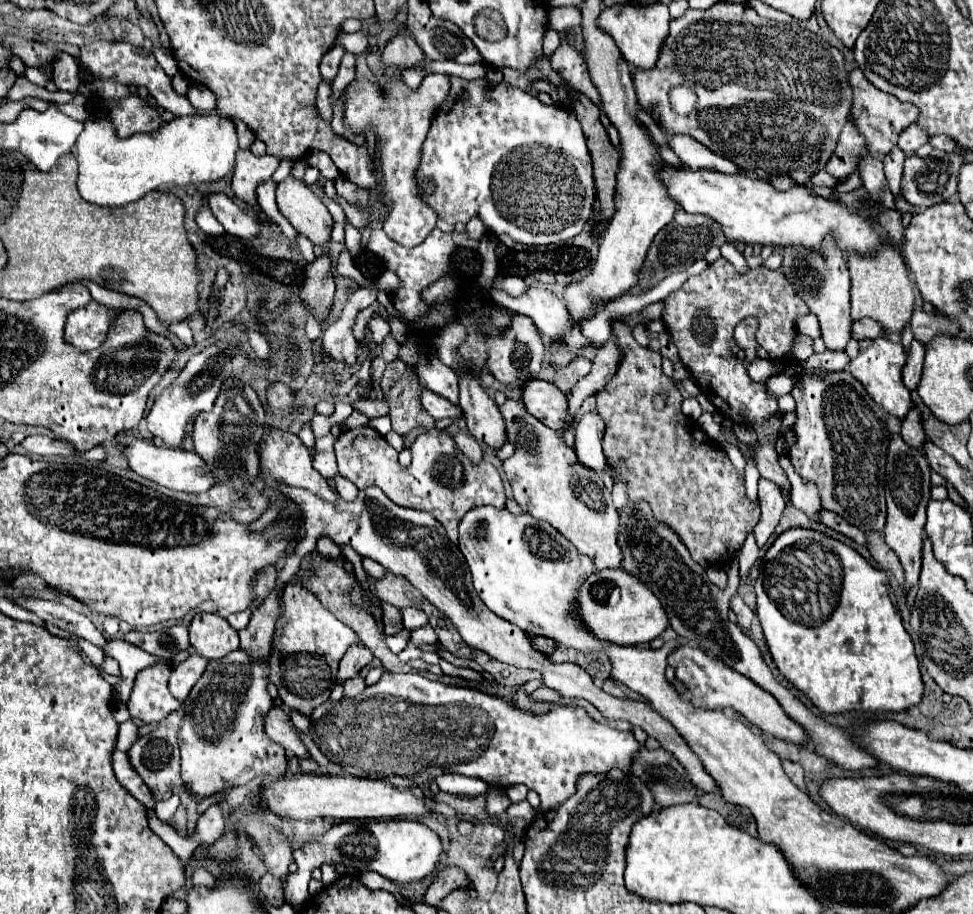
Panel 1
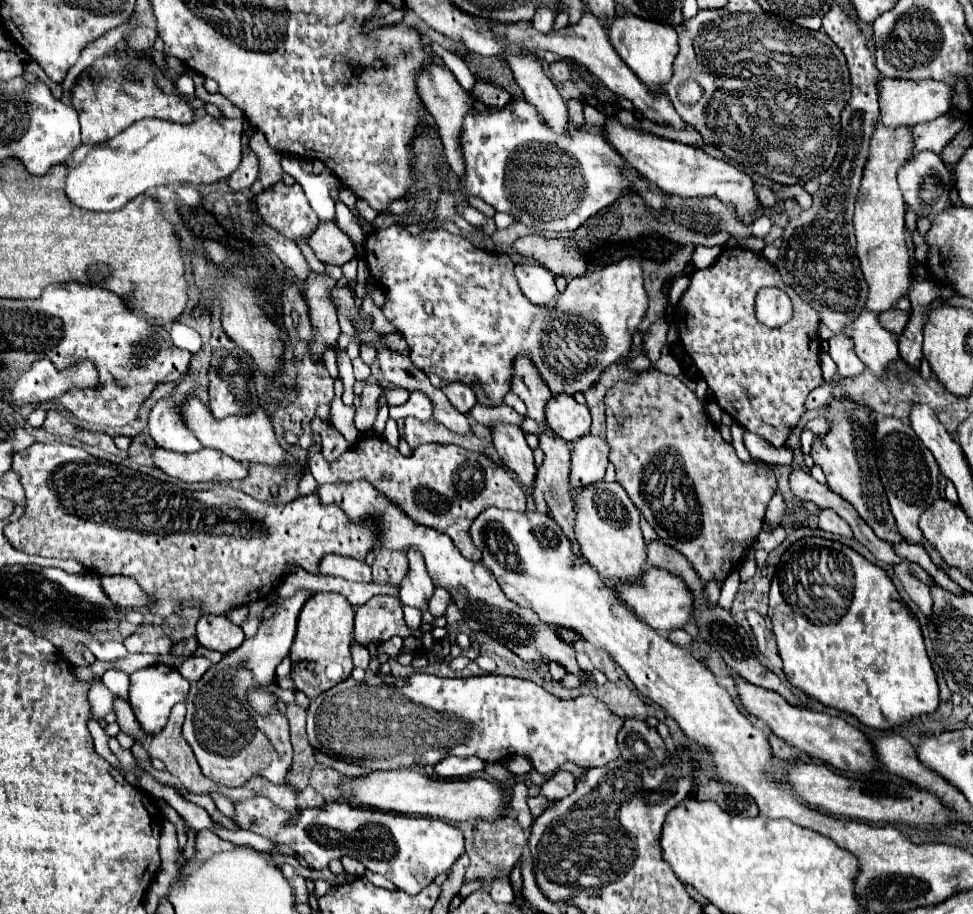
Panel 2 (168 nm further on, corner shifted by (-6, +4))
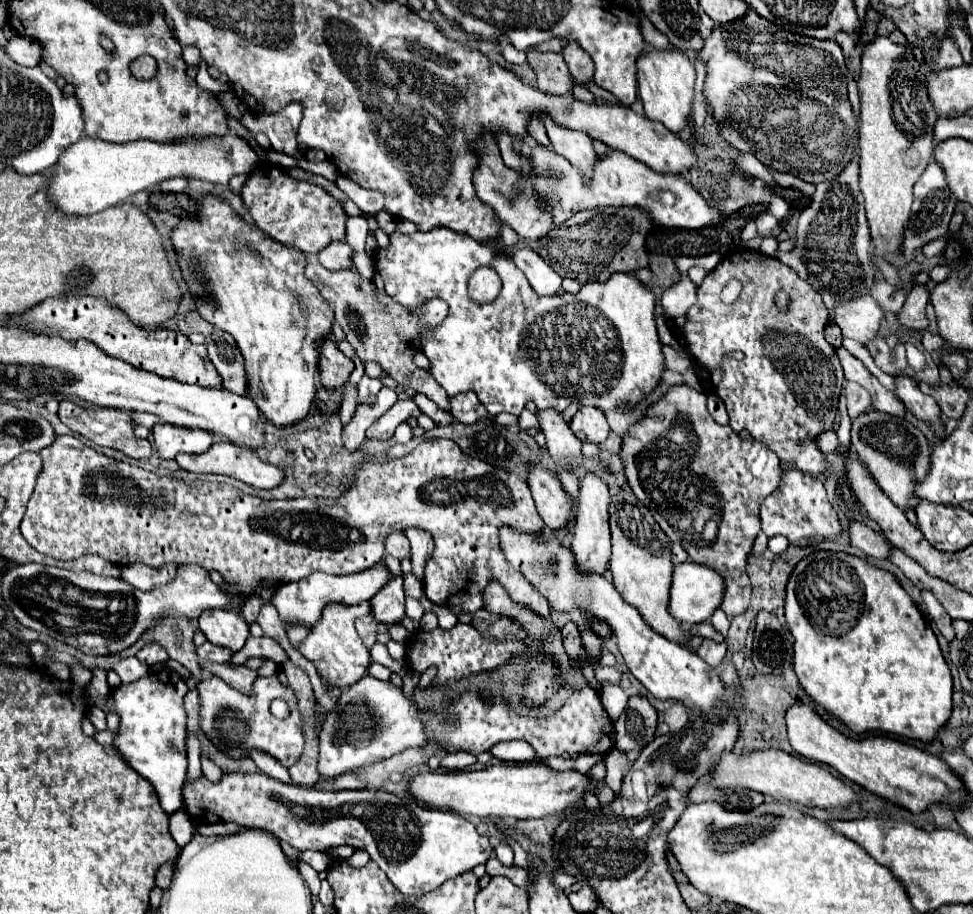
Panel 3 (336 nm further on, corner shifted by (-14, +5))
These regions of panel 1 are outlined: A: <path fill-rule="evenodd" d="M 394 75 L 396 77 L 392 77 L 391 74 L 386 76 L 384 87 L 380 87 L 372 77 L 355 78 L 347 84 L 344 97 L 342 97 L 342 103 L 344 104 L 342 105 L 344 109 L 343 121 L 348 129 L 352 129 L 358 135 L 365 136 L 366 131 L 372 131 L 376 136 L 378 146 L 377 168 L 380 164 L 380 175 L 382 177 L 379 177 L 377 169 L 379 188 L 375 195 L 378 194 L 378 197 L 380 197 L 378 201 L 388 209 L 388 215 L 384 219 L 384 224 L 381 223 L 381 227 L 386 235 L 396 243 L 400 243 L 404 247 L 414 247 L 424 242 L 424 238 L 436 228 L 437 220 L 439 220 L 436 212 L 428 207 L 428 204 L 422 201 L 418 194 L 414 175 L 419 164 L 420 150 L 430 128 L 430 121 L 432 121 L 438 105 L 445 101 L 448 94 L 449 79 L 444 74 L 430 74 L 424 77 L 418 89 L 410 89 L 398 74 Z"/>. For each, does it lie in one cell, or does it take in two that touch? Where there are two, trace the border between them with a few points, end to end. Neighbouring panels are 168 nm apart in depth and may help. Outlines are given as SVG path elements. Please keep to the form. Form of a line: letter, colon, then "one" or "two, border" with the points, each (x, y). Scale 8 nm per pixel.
A: one

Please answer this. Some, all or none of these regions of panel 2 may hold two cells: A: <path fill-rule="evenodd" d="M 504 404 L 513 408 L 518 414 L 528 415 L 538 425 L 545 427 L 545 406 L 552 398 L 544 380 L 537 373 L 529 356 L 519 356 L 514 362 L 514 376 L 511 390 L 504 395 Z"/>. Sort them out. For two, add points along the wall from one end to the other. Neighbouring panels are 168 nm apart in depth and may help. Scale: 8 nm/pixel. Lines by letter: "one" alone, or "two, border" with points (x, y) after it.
A: two, border (510, 390), (525, 404), (527, 413)

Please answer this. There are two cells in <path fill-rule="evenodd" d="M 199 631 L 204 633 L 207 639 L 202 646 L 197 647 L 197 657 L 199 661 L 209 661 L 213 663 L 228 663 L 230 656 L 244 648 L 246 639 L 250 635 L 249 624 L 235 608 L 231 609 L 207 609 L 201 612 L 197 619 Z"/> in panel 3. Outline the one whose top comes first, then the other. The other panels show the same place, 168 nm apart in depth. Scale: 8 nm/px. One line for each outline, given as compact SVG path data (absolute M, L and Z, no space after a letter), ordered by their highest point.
M235 608L207 609L197 619L199 631L216 646L238 652L244 648L250 635L249 624Z
M206 641L202 646L197 647L197 657L199 661L209 661L220 664L228 663L232 654L233 652L228 650L228 648L216 646L210 641Z

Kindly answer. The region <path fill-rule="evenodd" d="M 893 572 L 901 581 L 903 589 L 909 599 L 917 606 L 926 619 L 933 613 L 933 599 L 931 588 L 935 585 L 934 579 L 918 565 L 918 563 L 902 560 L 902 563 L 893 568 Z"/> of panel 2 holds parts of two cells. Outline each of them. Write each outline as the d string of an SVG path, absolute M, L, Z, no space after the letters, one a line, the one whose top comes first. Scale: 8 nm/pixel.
M902 560L902 563L896 565L893 568L893 572L897 575L898 580L901 581L903 589L908 594L909 599L917 606L926 619L929 619L933 613L933 599L931 594L931 588L921 583L919 579L916 579L908 572L909 562Z
M909 562L908 572L910 575L916 577L916 579L919 579L921 583L925 583L929 588L932 588L935 585L934 579L932 579L932 577L930 577L918 563Z

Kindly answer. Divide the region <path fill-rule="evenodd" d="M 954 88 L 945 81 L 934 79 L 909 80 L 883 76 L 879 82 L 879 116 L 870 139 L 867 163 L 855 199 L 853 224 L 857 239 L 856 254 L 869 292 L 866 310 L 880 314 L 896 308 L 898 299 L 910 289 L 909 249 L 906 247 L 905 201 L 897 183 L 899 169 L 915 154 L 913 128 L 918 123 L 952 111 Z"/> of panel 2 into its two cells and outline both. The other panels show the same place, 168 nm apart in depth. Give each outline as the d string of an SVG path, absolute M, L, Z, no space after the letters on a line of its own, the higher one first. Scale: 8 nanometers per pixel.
M883 76L879 82L879 116L885 127L907 126L934 119L952 111L954 88L945 81L934 79L909 80Z
M879 119L870 139L867 163L855 199L853 224L857 239L856 254L869 292L866 310L880 314L896 308L898 299L910 289L911 271L909 249L906 247L905 201L897 183L899 169L915 154L913 128L907 126L885 127Z

